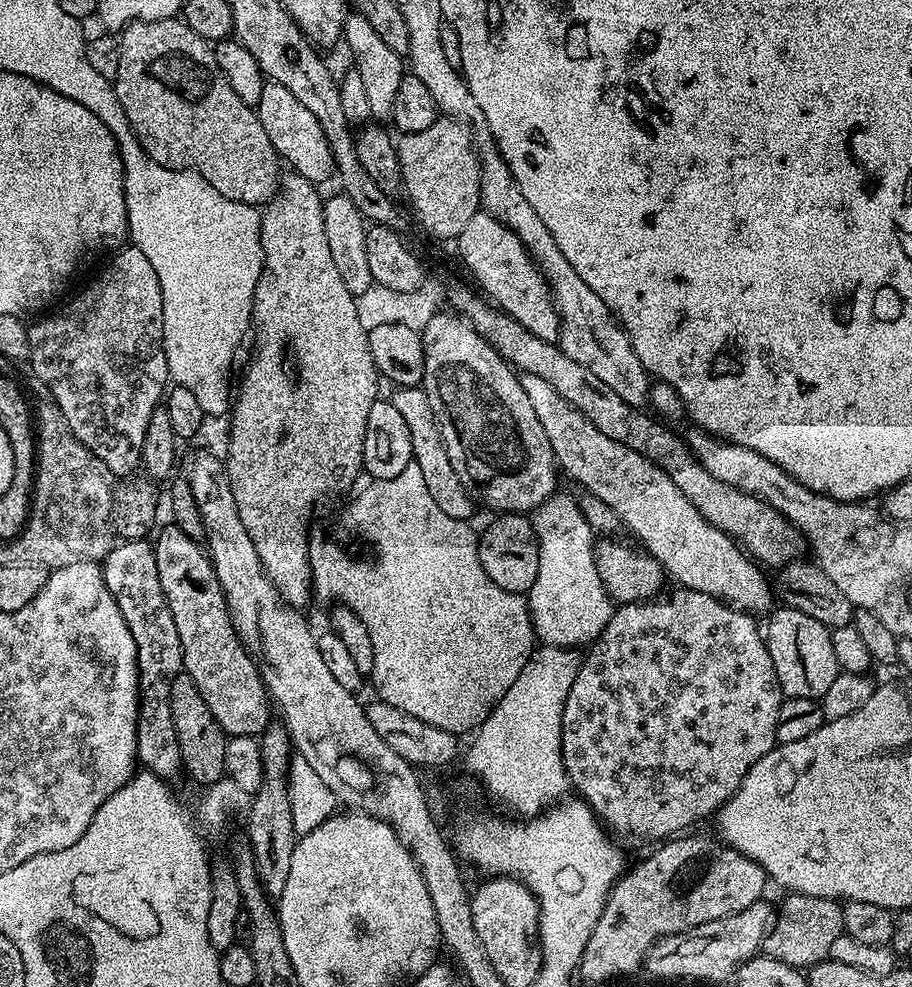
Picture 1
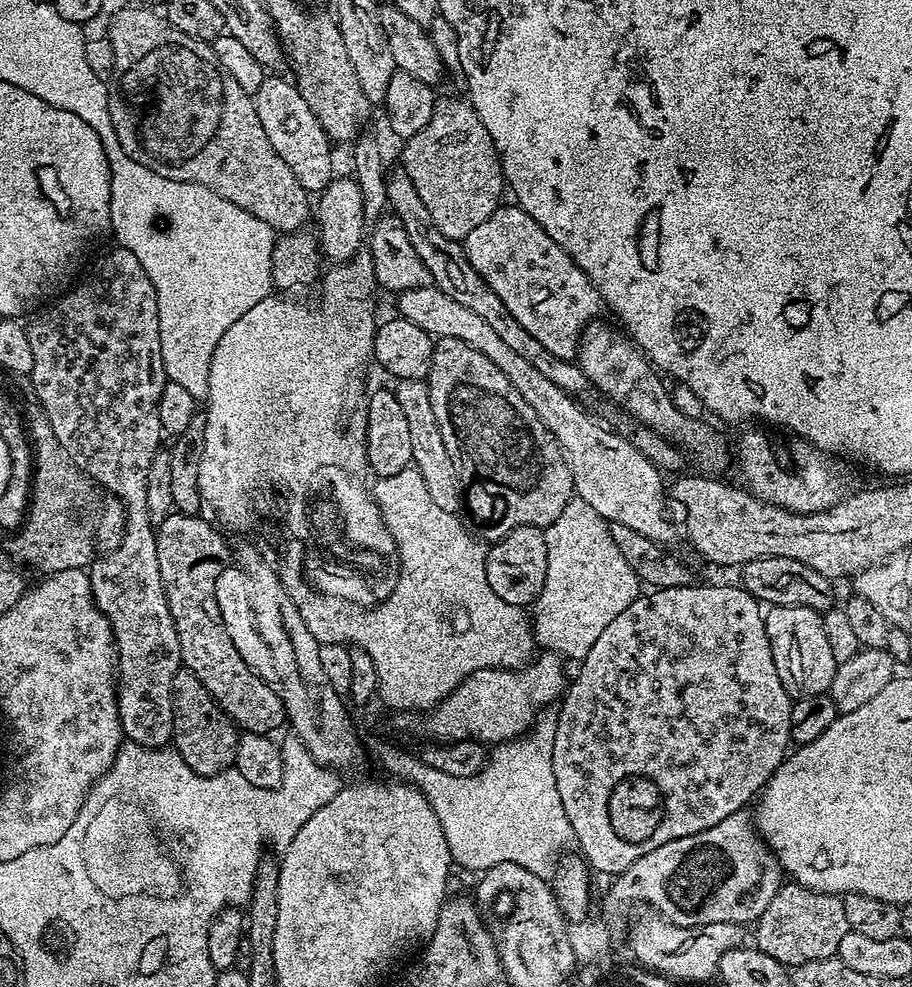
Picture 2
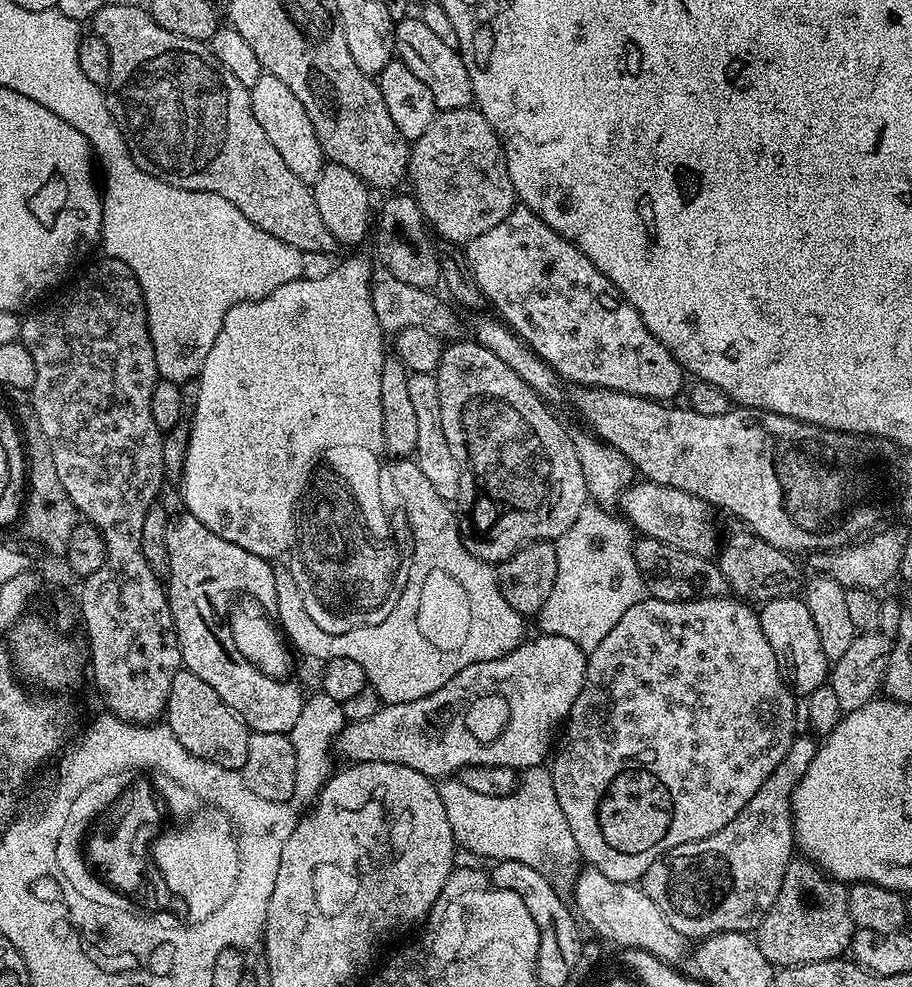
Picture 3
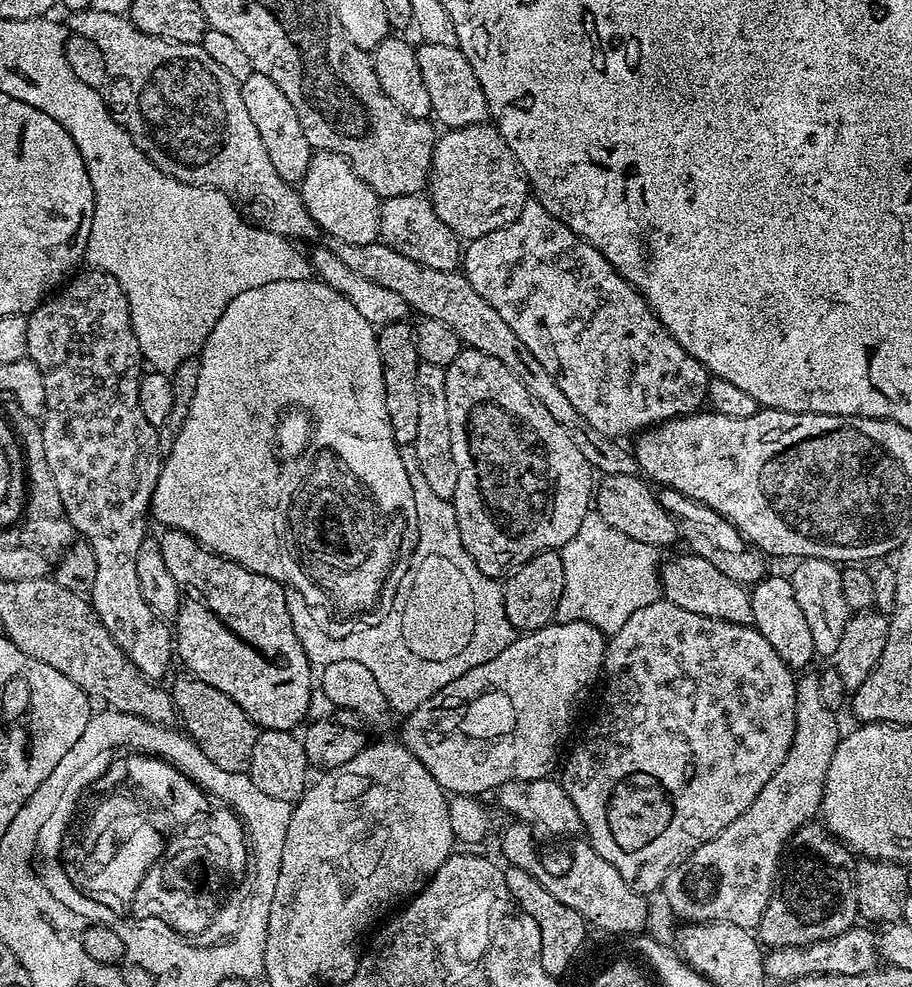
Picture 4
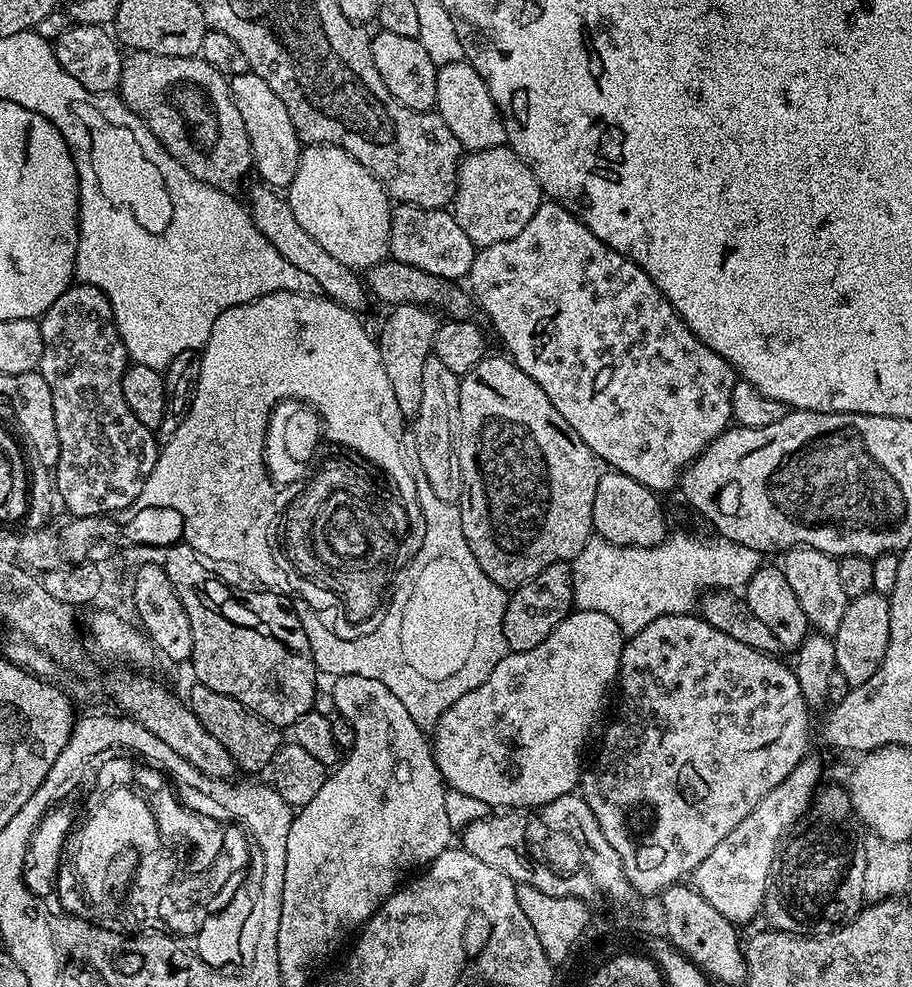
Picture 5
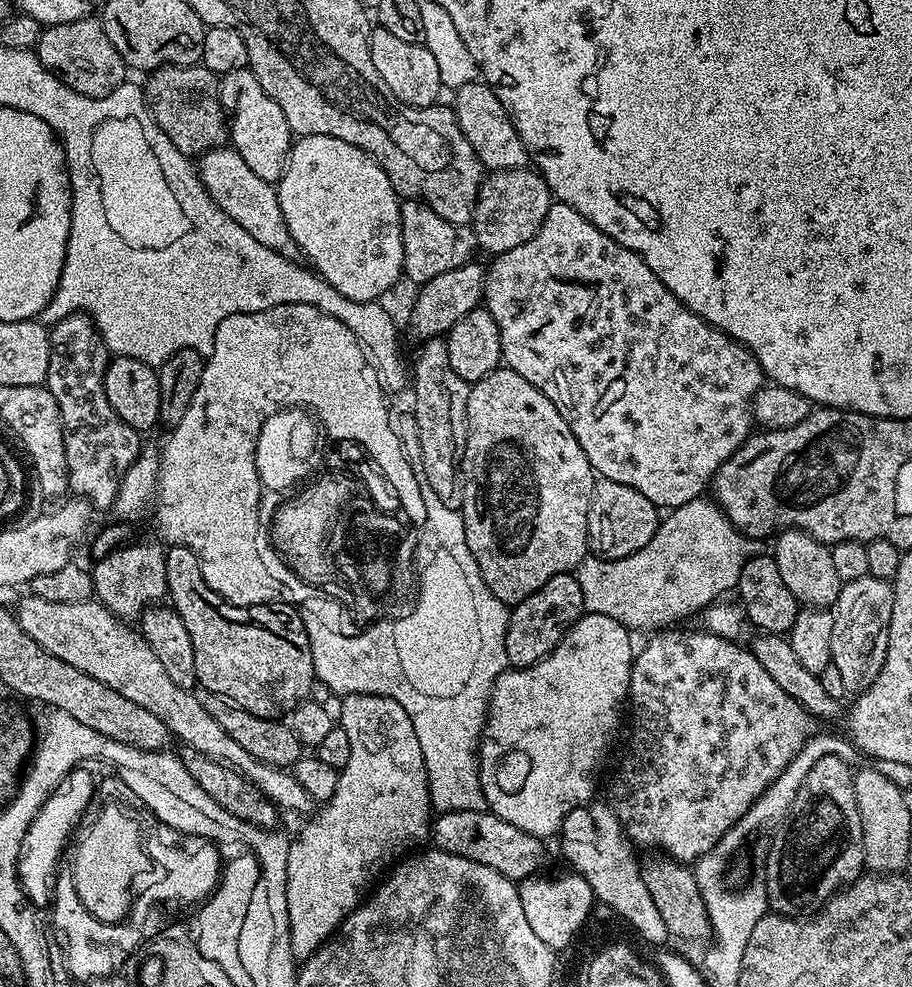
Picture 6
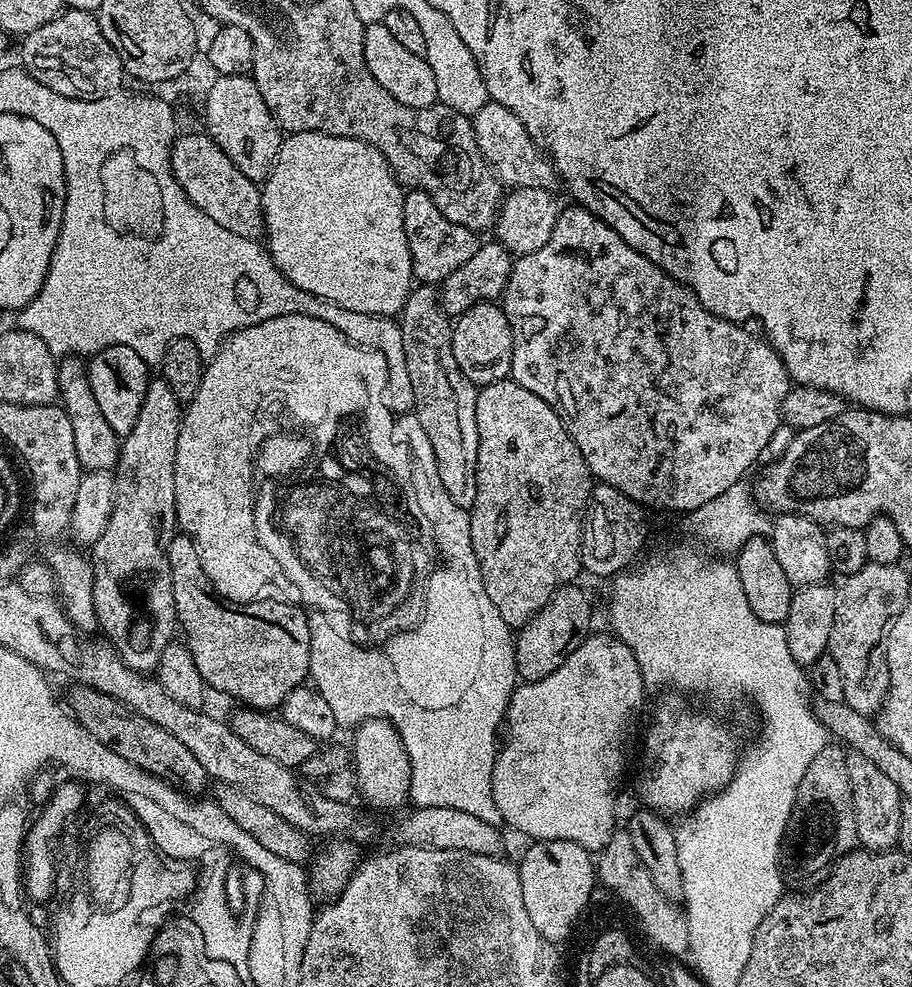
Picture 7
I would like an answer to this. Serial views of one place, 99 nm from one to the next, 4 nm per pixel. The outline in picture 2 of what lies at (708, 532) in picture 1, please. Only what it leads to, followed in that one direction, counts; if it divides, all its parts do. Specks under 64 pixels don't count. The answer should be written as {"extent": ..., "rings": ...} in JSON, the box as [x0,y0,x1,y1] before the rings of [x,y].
{"extent":[398,286,672,542],"rings":[[[433,286],[406,290],[399,293],[398,300],[399,315],[403,319],[414,322],[414,326],[422,326],[422,330],[434,338],[458,338],[460,342],[466,342],[466,346],[474,346],[478,354],[486,354],[486,358],[490,358],[490,362],[510,378],[510,386],[526,398],[529,406],[534,406],[534,414],[538,414],[546,430],[554,434],[568,463],[572,487],[579,499],[590,502],[590,506],[594,506],[609,525],[630,526],[630,530],[638,530],[638,534],[646,534],[646,538],[668,542],[672,536],[672,524],[664,517],[665,477],[632,445],[627,435],[619,436],[603,428],[594,417],[587,416],[573,397],[554,386],[554,382],[544,377],[531,362],[526,362],[526,358],[510,350],[510,345],[502,342],[502,337],[483,318],[478,318],[474,310],[454,302],[450,294],[442,294],[442,290]]]}

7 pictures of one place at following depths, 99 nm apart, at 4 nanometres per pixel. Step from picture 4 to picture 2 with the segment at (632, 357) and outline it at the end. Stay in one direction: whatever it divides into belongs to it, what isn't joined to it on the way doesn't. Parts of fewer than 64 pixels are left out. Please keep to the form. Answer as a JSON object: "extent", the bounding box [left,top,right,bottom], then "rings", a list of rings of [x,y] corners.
{"extent":[462,202,602,361],"rings":[[[509,202],[496,208],[486,222],[474,226],[462,242],[470,266],[502,298],[506,310],[550,350],[563,360],[575,361],[580,346],[580,335],[586,325],[593,323],[602,309],[600,292],[590,278],[550,234],[526,210]]]}

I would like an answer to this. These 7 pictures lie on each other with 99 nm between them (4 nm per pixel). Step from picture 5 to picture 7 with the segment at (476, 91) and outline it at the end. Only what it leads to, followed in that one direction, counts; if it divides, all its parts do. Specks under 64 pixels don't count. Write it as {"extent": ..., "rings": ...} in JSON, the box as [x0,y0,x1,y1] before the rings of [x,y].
{"extent":[471,102,558,189],"rings":[[[489,102],[478,110],[475,116],[471,117],[474,138],[478,142],[478,150],[486,158],[486,162],[494,170],[501,185],[509,189],[514,188],[547,188],[555,189],[558,184],[556,167],[547,155],[542,151],[539,144],[526,134],[526,126],[518,122],[517,116],[510,114],[506,106],[495,102]]]}

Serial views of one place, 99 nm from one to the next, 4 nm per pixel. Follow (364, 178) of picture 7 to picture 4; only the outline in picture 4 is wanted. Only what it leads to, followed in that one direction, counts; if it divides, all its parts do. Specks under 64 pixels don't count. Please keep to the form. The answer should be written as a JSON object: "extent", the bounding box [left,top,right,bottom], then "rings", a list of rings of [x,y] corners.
{"extent":[298,150,381,244],"rings":[[[327,150],[317,151],[298,185],[298,191],[321,233],[331,239],[351,244],[370,244],[379,237],[381,197],[366,186],[362,178],[358,178],[352,163],[345,156]]]}

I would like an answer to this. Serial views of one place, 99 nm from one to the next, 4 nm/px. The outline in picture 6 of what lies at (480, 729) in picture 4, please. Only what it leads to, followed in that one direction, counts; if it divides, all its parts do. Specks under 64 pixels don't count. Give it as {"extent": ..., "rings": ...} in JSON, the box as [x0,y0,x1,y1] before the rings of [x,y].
{"extent":[478,612,634,838],"rings":[[[588,612],[580,617],[578,623],[564,635],[558,647],[545,660],[539,660],[530,668],[509,667],[499,676],[496,685],[492,687],[492,697],[488,699],[488,714],[478,749],[480,785],[488,803],[487,811],[525,831],[526,834],[545,838],[544,836],[552,836],[555,832],[557,835],[563,829],[564,820],[572,808],[577,808],[579,804],[589,803],[593,799],[592,791],[596,788],[596,771],[599,770],[600,763],[607,758],[608,751],[611,750],[612,743],[615,742],[616,735],[620,732],[620,703],[623,700],[625,703],[629,699],[628,687],[634,659],[632,639],[634,639],[633,633],[626,626],[622,626],[622,622],[614,622],[614,618],[606,618],[606,614]]]}

